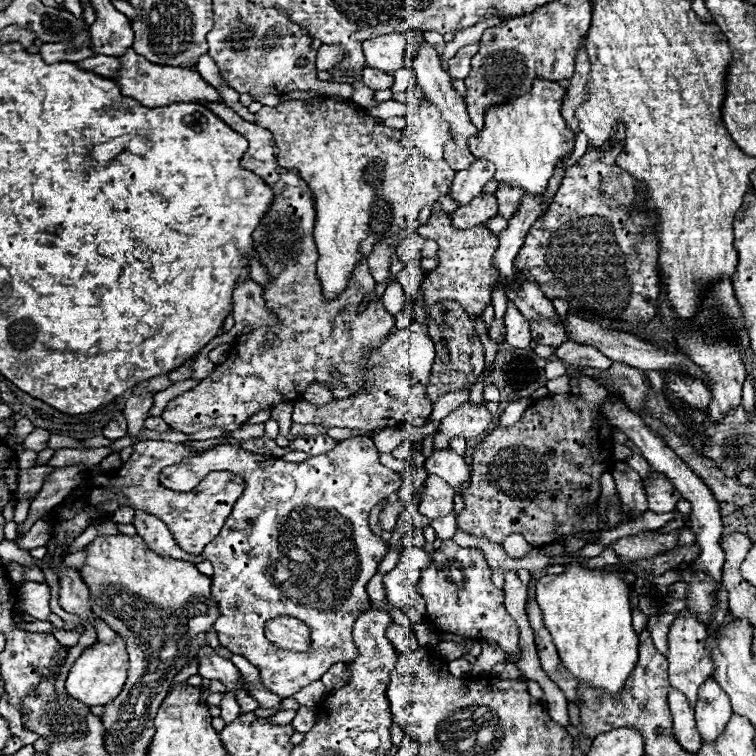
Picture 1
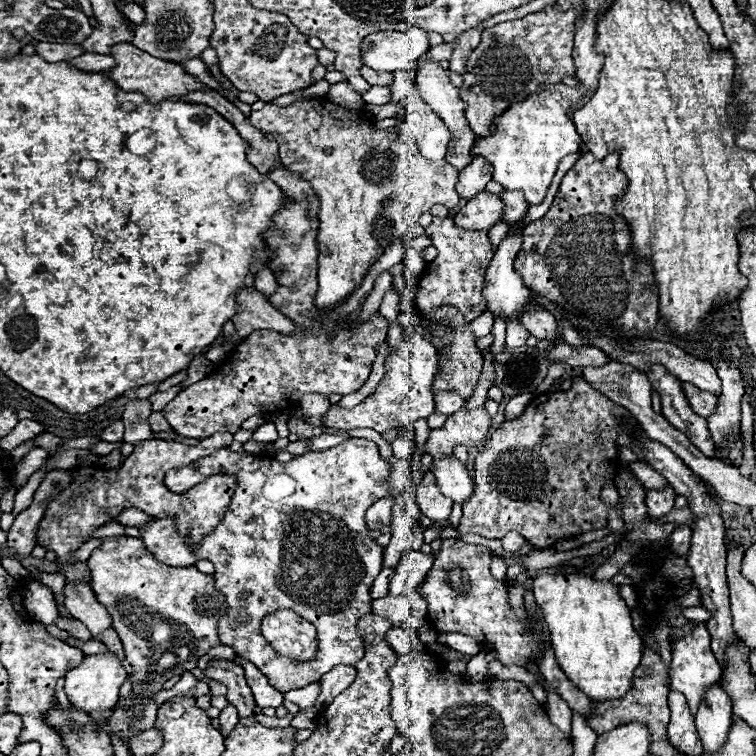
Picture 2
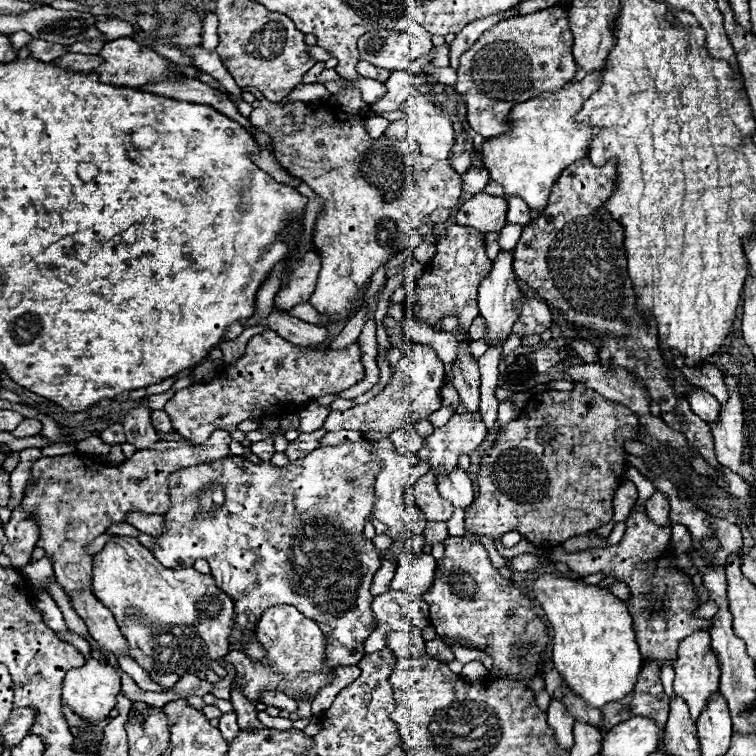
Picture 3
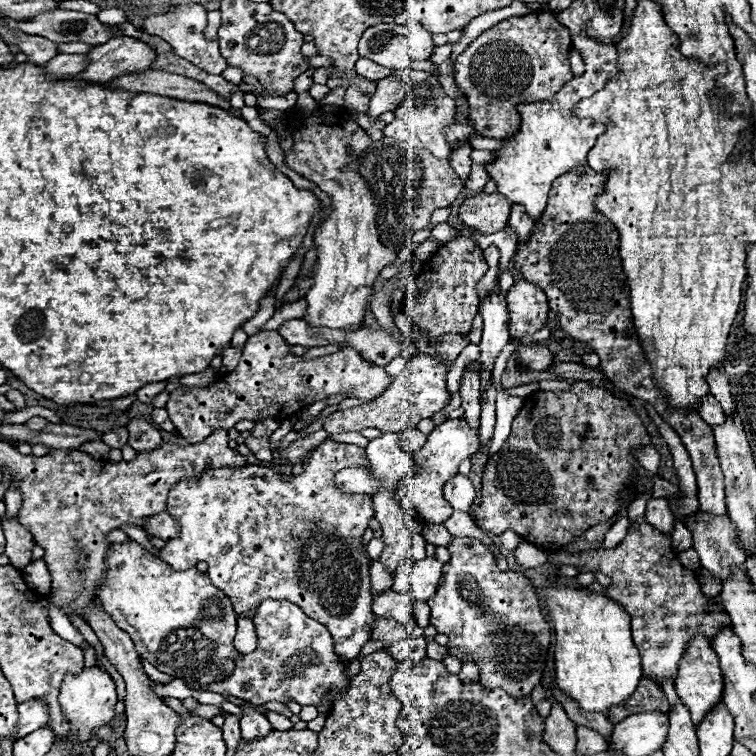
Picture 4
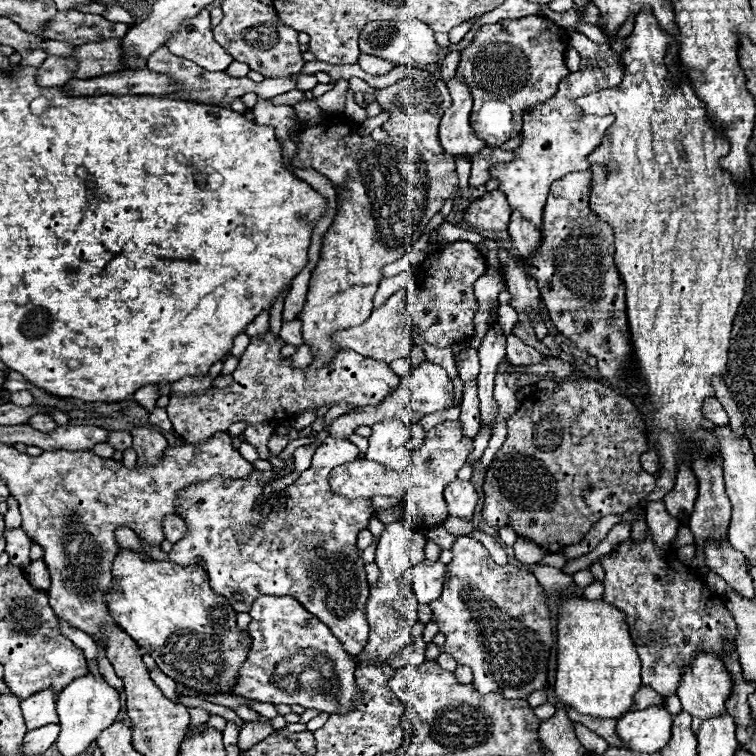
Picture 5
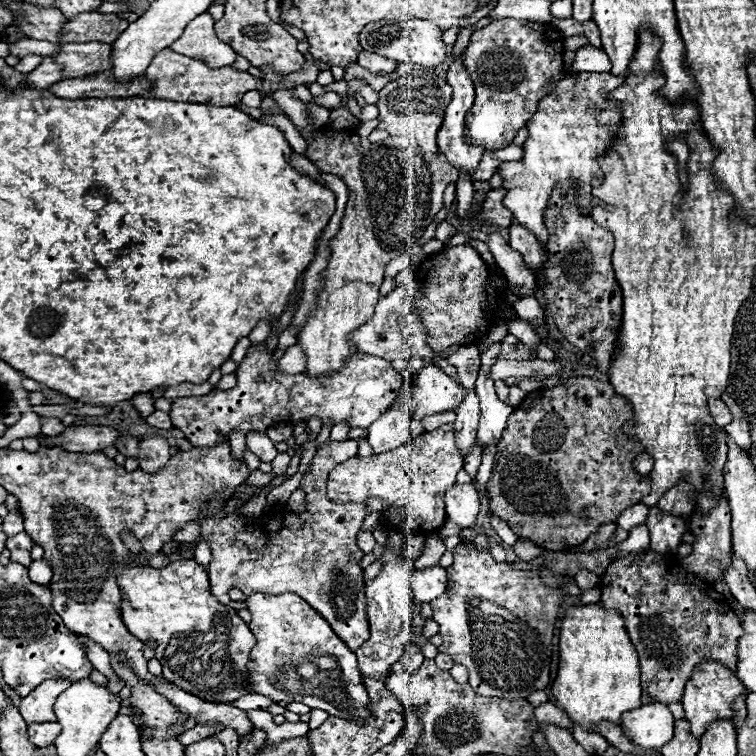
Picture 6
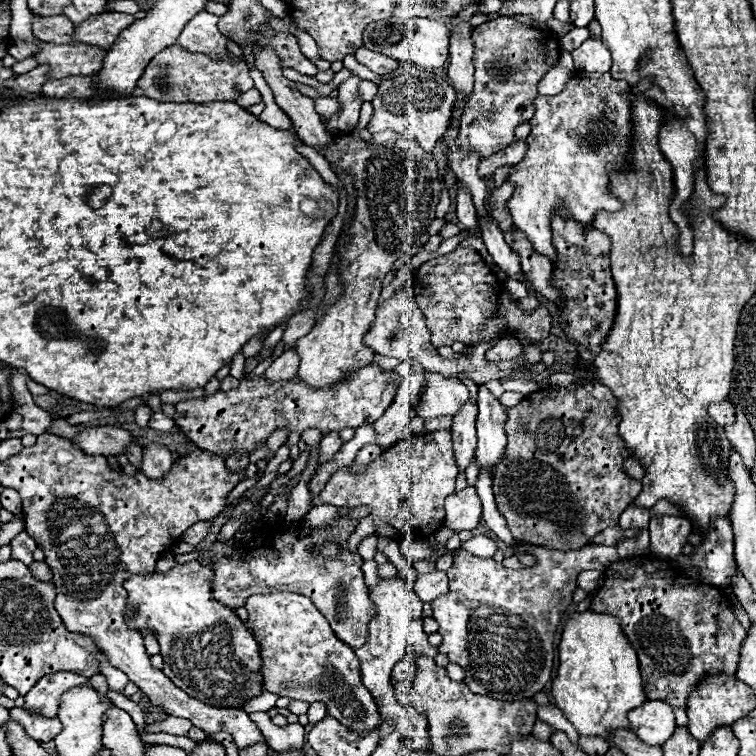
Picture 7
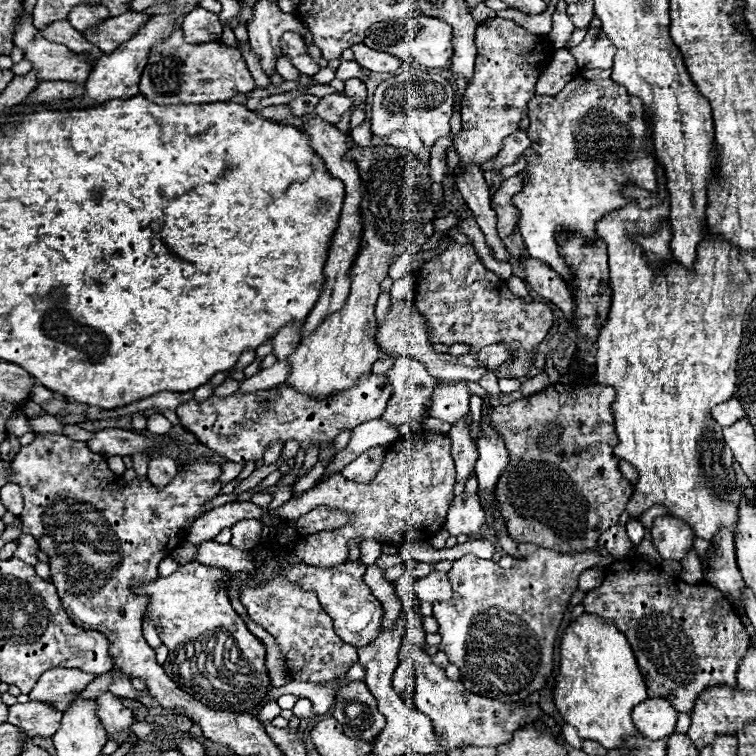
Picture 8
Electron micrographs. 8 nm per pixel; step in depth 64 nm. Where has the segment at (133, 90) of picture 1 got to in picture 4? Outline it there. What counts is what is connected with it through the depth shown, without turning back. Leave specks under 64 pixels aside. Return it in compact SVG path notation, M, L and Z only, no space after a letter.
M130 36L112 38L106 44L92 46L86 56L90 56L88 66L80 72L80 78L88 82L106 82L130 72L146 72L156 60L156 52Z

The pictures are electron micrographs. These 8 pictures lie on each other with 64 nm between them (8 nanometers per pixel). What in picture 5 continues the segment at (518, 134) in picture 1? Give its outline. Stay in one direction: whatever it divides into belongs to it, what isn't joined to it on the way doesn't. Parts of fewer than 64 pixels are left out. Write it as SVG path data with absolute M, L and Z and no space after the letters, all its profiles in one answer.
M572 34L570 46L580 52L584 58L598 58L604 60L606 68L588 68L582 72L568 74L560 86L556 96L546 100L544 104L538 104L534 110L526 112L524 116L524 140L514 150L516 160L506 164L496 164L490 168L490 174L500 180L500 190L506 194L508 204L512 210L518 210L524 220L532 222L534 228L542 228L542 212L546 204L546 196L550 192L550 184L570 172L584 172L590 170L588 156L598 148L602 142L606 130L614 124L614 114L598 118L598 124L580 124L584 118L582 108L574 102L576 98L588 96L592 92L614 88L622 80L622 68L618 66L616 54L610 50L610 44L594 44L584 34Z

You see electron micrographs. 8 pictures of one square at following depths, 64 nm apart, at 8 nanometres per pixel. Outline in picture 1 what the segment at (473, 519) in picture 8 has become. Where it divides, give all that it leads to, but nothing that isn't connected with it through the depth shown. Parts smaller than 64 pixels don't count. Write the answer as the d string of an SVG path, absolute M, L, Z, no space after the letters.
M450 448L434 450L432 456L426 460L426 470L440 476L454 490L454 494L462 494L464 486L470 482L470 470L464 458Z

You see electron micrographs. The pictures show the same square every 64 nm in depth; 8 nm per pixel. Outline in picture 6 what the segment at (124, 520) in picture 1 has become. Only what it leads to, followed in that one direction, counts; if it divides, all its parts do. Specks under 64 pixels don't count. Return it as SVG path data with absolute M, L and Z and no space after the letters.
M196 522L186 524L186 528L182 528L182 532L174 534L176 542L198 542L200 538L200 526Z

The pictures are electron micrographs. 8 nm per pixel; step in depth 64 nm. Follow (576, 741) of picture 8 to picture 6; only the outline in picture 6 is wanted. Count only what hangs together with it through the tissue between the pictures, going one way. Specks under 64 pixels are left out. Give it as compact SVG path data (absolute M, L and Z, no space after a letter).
M550 702L536 706L534 714L536 714L538 722L548 722L548 724L554 724L558 728L566 728L566 730L572 732L572 724L570 724L568 716L560 708L556 708L554 704L550 704Z

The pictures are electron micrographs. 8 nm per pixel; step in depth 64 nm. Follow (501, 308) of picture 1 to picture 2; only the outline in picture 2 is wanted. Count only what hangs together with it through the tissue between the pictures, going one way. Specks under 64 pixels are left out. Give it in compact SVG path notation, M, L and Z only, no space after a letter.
M501 316L495 318L492 334L494 334L494 344L490 346L490 358L494 360L496 354L500 354L505 347L506 324L502 322Z

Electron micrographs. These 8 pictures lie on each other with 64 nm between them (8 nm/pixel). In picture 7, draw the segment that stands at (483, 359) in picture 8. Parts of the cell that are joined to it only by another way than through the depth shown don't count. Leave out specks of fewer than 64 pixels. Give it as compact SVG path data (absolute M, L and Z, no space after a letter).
M500 338L490 350L486 350L484 358L488 362L502 362L502 360L514 360L522 354L522 344L516 338Z

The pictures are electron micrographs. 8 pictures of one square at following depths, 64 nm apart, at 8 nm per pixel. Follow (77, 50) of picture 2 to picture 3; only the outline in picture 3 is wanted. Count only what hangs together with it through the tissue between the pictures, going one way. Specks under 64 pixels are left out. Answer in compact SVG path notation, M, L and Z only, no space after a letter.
M34 38L28 42L28 50L30 50L30 56L38 58L40 62L52 62L52 60L56 60L68 52L66 46L62 46L62 44L34 40Z

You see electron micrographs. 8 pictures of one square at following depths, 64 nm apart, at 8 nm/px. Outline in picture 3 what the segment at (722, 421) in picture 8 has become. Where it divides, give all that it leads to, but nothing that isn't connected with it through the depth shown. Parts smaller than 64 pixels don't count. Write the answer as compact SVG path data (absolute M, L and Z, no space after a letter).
M690 392L688 396L692 410L706 422L714 422L720 416L720 402L708 392Z

